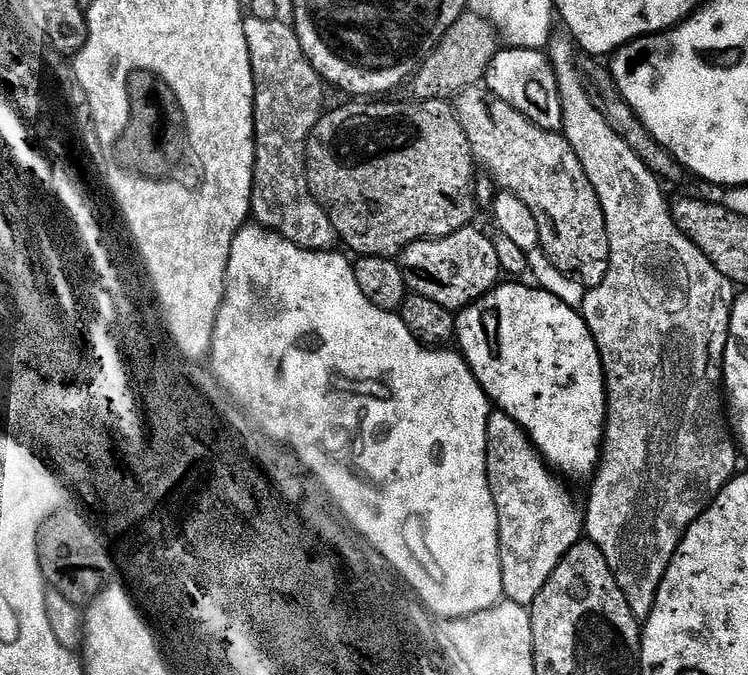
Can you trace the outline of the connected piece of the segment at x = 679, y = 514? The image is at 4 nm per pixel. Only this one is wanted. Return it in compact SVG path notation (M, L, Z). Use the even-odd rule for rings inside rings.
M665 210L662 214L657 216L635 216L630 218L627 222L627 227L622 222L614 222L612 219L605 219L604 225L608 233L608 273L602 278L602 282L596 288L587 289L583 294L584 301L578 304L579 311L584 317L586 326L590 330L590 334L594 338L594 342L598 346L598 354L600 355L600 361L602 366L606 367L608 364L632 364L632 420L606 420L604 425L604 443L600 449L600 463L596 466L596 471L591 477L590 483L592 483L592 489L588 492L588 509L585 507L582 512L582 519L586 529L587 539L591 540L593 544L598 546L598 550L602 550L602 554L606 558L606 562L610 566L610 570L614 574L614 578L618 582L618 590L622 590L622 594L626 598L626 602L630 606L630 610L637 618L637 621L643 622L647 620L650 610L654 606L654 598L656 597L656 591L658 586L662 582L662 578L666 574L668 569L668 563L670 558L675 554L676 548L680 544L680 539L684 537L684 531L695 522L698 513L701 511L702 503L700 499L704 496L704 487L708 484L708 479L712 476L712 467L716 464L716 451L720 448L720 431L726 428L726 416L723 411L716 412L716 396L712 393L712 384L708 381L708 363L712 360L712 319L716 316L716 303L720 300L720 291L726 287L726 281L721 276L719 270L712 265L710 258L706 258L706 254L702 254L702 250L698 250L698 246L689 236L681 234L679 228L676 227L676 223L672 220L671 211Z

